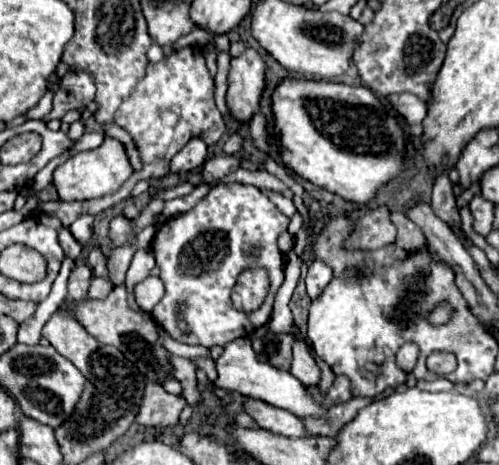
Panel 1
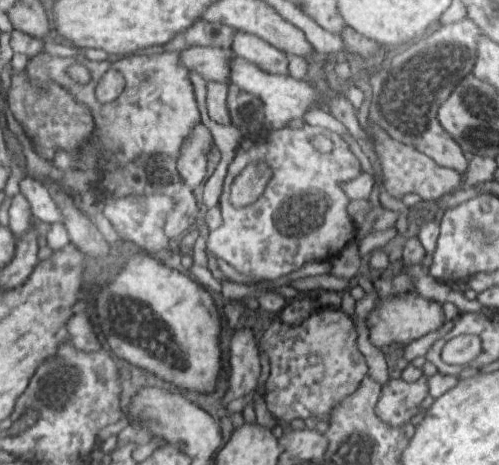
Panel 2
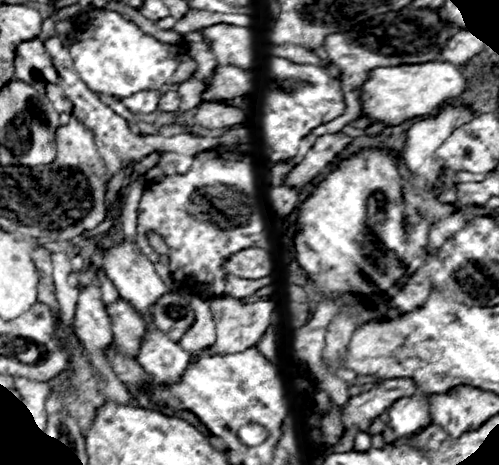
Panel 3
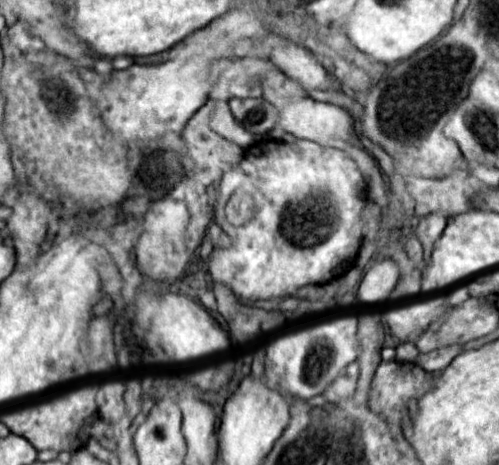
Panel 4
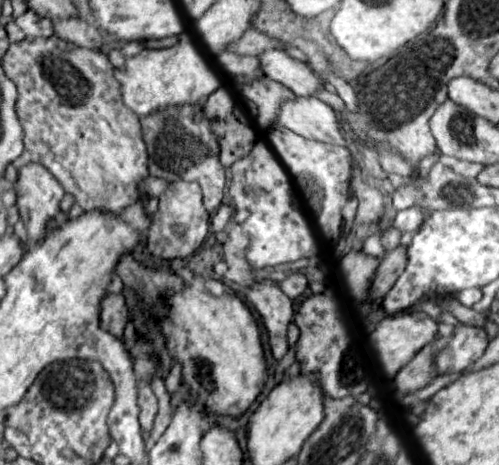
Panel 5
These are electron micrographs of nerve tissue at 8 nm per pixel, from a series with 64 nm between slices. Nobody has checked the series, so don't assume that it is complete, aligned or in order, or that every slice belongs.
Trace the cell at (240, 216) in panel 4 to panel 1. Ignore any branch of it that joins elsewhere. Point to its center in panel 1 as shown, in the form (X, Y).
(248, 293)

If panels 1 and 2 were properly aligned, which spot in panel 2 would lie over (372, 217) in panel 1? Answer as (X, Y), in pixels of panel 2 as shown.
(126, 230)

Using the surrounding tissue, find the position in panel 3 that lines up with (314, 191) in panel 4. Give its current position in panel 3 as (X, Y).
(188, 220)

